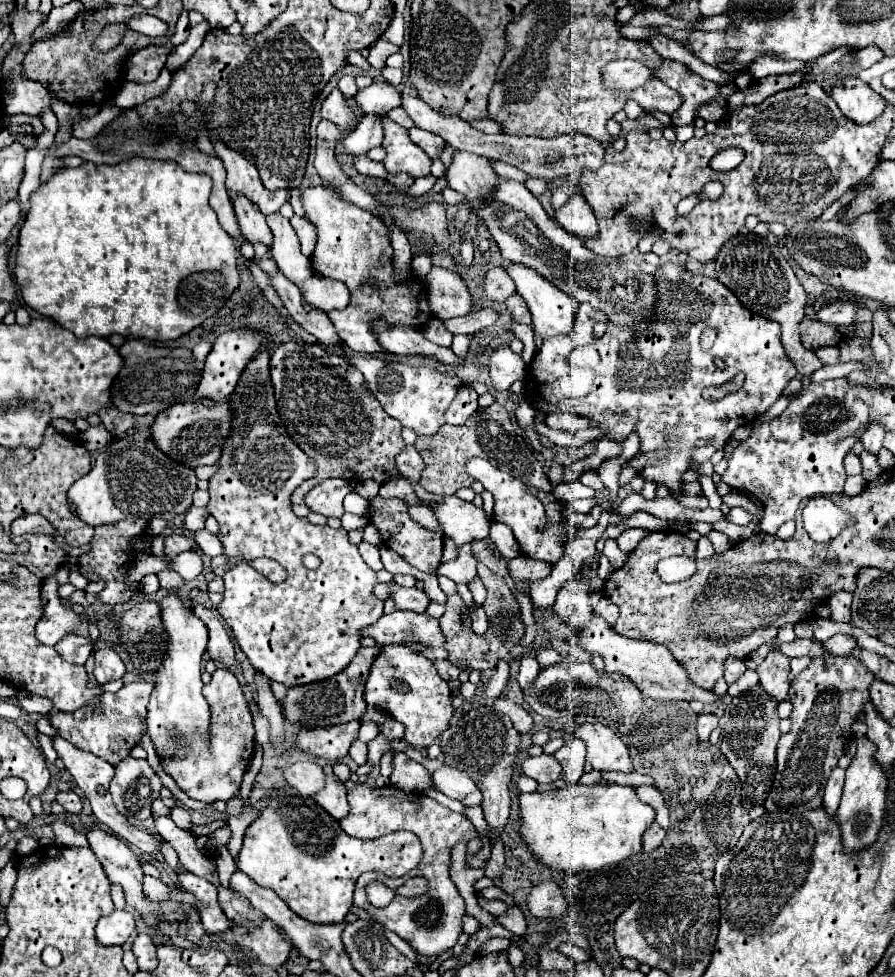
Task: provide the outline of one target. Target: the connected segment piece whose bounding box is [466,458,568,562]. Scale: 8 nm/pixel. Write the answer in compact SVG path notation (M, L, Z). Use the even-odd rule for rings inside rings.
M468 458L466 462L466 474L470 474L474 480L480 480L488 492L494 496L494 520L510 526L514 532L514 538L520 546L520 552L524 556L530 556L534 560L544 562L558 562L564 556L564 538L566 538L566 526L562 522L548 522L544 506L538 498L526 492L524 484L510 474L496 470L488 460L484 458ZM544 526L544 530L540 530Z

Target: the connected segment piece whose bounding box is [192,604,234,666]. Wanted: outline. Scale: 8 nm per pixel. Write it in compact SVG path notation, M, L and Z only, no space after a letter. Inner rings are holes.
M194 604L192 612L206 624L206 628L210 632L210 640L208 640L210 658L222 662L224 666L232 666L234 664L234 644L232 644L228 632L224 630L224 626L220 624L220 620L202 604Z

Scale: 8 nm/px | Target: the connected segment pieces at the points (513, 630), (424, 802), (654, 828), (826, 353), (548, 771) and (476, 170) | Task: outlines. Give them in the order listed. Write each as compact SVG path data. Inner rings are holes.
M452 594L446 602L446 612L444 616L440 618L440 628L446 636L446 644L444 648L450 652L450 662L460 666L460 668L466 668L466 670L492 670L496 668L496 664L500 660L504 662L512 662L512 646L518 646L520 640L524 638L524 632L526 632L526 624L522 620L522 614L514 614L510 610L504 610L500 616L492 618L486 634L478 636L474 630L472 630L472 620L470 620L470 610L464 606L462 598L458 594Z
M356 784L352 790L348 790L348 806L350 806L348 816L344 816L340 820L340 826L344 828L346 834L356 836L356 838L378 838L388 832L410 830L420 838L420 844L424 850L422 862L414 870L410 870L408 874L404 874L400 878L384 876L378 870L364 872L356 882L354 904L358 908L364 908L372 918L376 918L388 930L396 932L420 956L438 956L438 954L450 950L458 942L458 936L462 934L462 916L464 916L464 900L460 898L460 894L450 878L450 850L460 842L470 844L470 840L478 838L470 820L464 814L456 814L450 808L438 804L436 800L432 800L426 794L408 794L394 786L384 786L384 788L372 786L370 788L366 784ZM414 876L422 876L428 880L426 894L420 894L414 898L396 894L394 900L386 908L374 908L368 902L364 888L372 880L378 880L378 882L386 884L388 888L398 890L406 880L410 880Z
M656 822L650 826L650 830L646 830L644 832L644 836L642 836L642 842L644 842L644 850L646 852L652 852L652 850L656 850L660 844L662 844L662 840L666 838L666 830L662 830Z
M834 344L834 346L822 346L816 350L816 356L820 358L822 364L826 366L834 366L840 362L840 348Z
M538 756L538 758L526 758L522 764L520 764L520 770L524 776L530 776L534 778L538 784L552 784L560 778L562 774L562 768L560 764L556 762L554 756Z
M466 150L452 152L452 162L446 170L446 178L450 188L462 192L468 202L480 202L480 194L484 194L484 190L496 182L490 160Z

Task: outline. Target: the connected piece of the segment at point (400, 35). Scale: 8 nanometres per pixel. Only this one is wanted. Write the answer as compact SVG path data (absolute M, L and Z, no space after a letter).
M402 12L394 14L394 18L392 18L388 30L382 34L382 38L402 46L402 42L404 42L404 16L402 16Z

